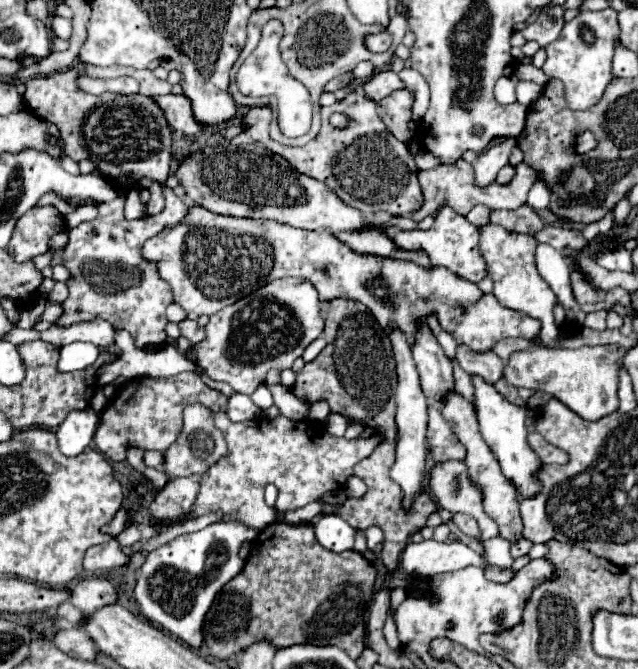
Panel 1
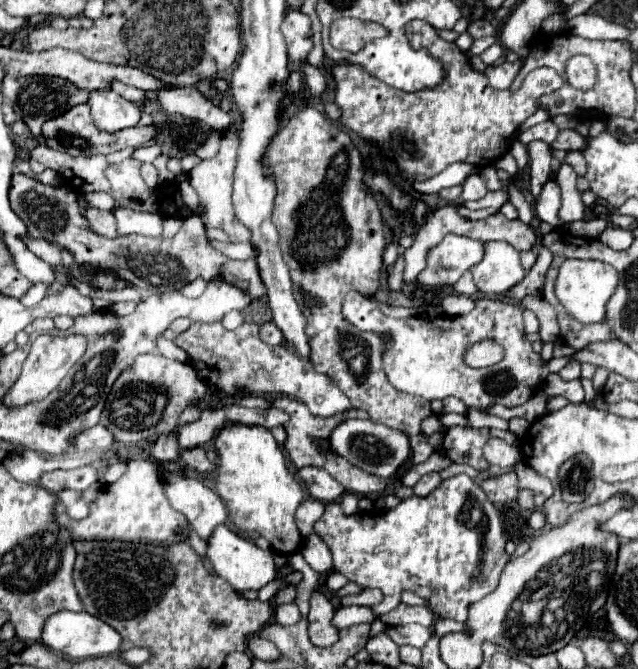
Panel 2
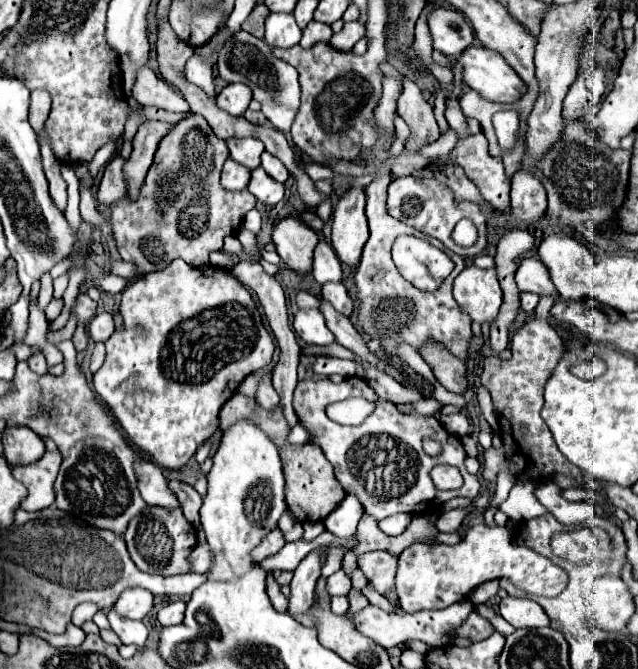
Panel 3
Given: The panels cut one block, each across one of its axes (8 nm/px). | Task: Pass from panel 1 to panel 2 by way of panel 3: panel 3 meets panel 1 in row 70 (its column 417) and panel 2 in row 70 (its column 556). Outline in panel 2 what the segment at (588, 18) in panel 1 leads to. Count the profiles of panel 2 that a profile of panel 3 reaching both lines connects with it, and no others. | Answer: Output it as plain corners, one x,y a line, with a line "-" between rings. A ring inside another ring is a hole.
574,56
566,62
566,80
578,90
588,90
596,82
596,70
588,56

